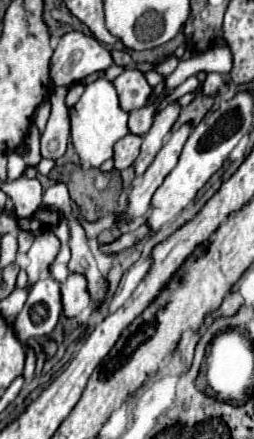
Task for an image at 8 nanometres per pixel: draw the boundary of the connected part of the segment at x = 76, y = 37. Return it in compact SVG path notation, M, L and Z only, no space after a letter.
M68 32L60 38L58 48L54 50L54 56L50 60L50 78L54 86L68 86L72 82L80 82L86 76L106 70L114 64L114 58L110 54L110 50L104 48L102 42L98 42L92 36L84 36L82 32Z

